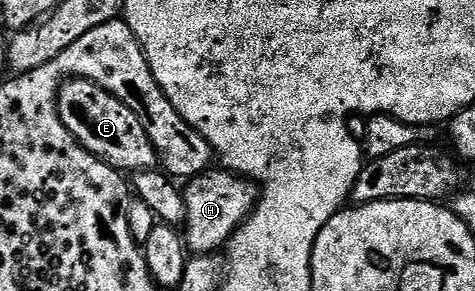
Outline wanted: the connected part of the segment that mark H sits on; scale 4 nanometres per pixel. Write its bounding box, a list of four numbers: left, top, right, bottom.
[183,168,260,255]

